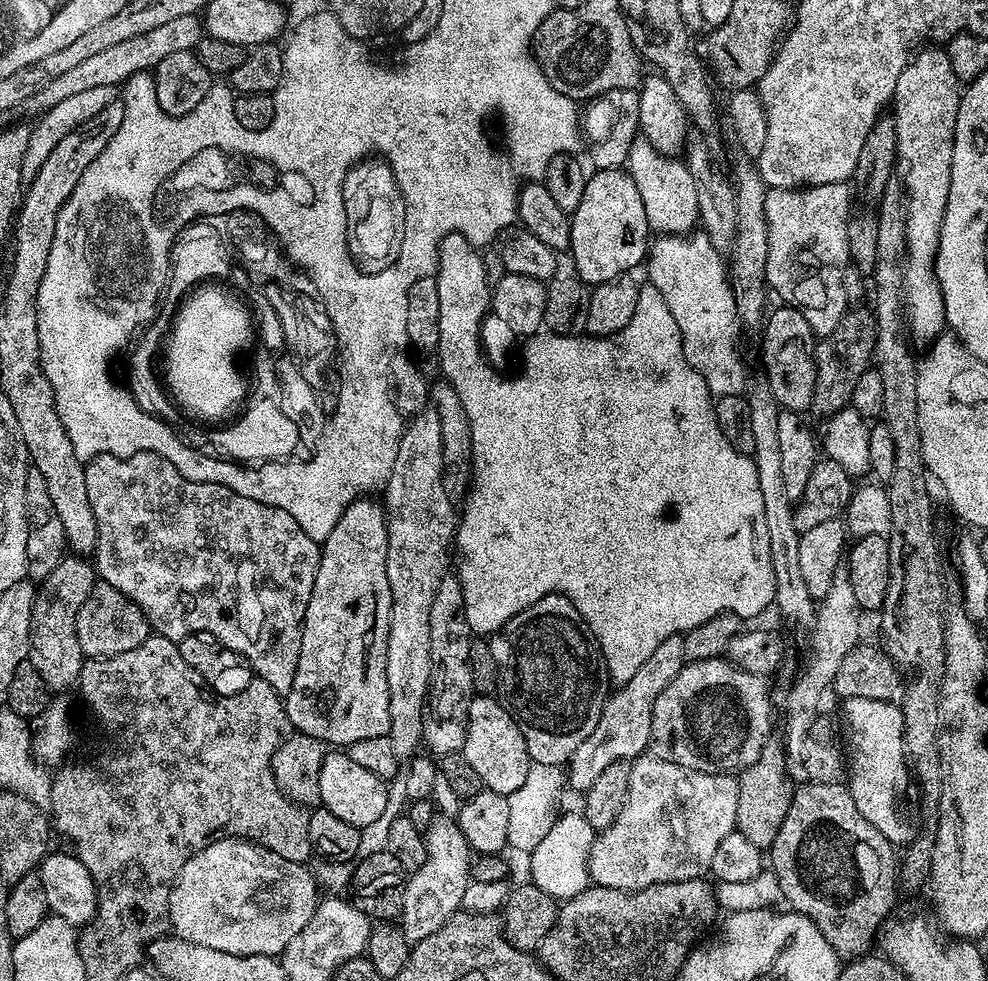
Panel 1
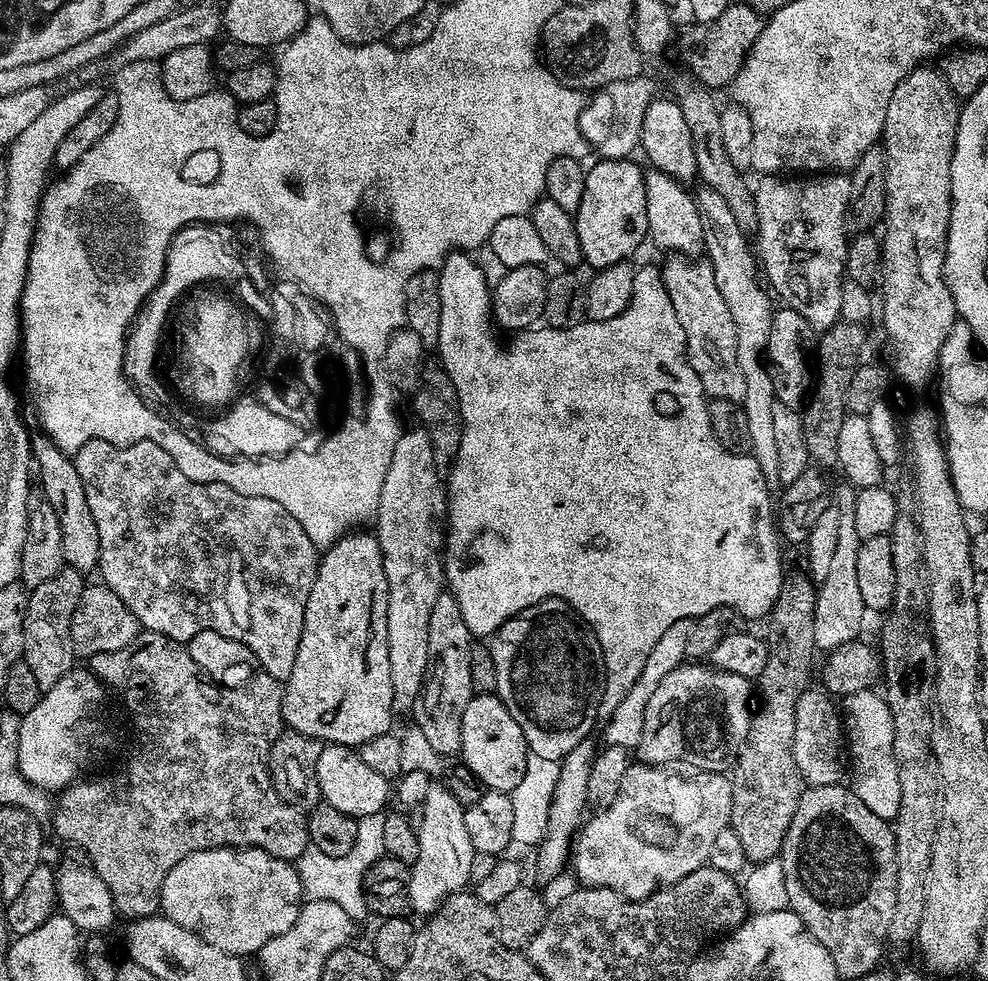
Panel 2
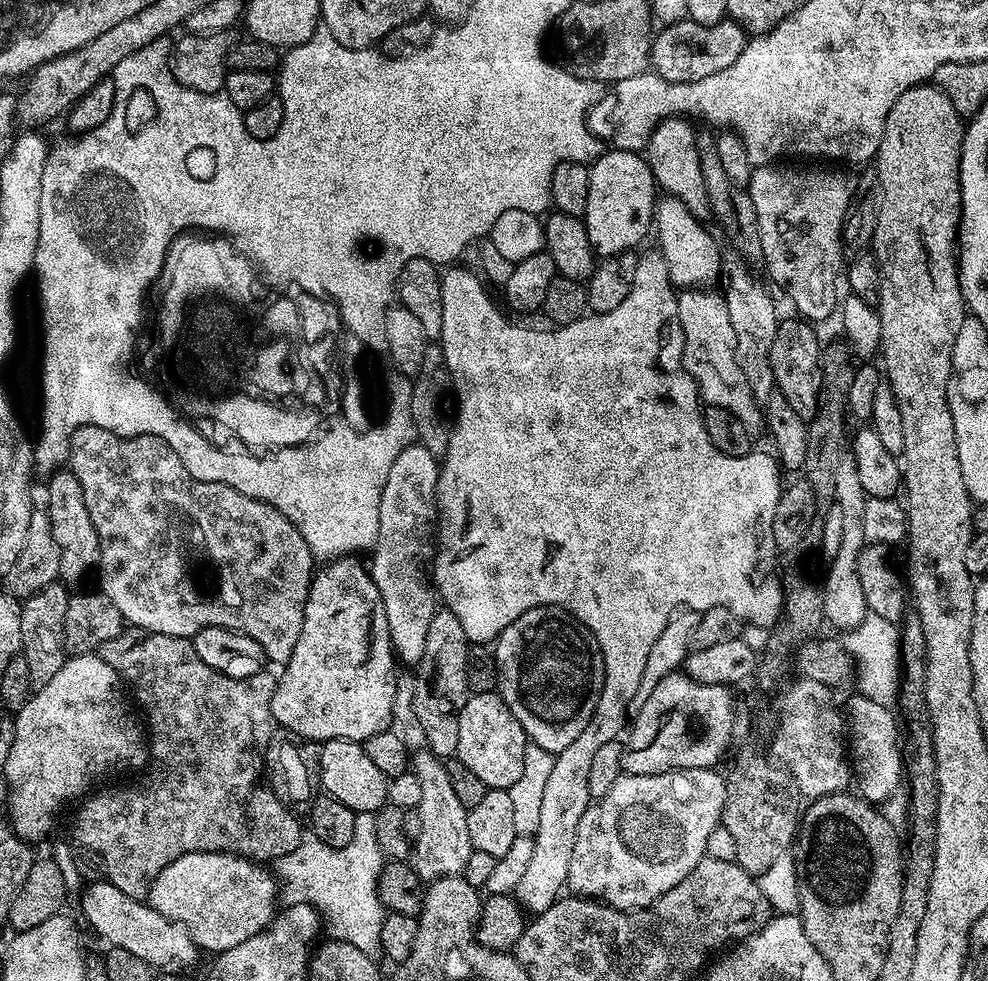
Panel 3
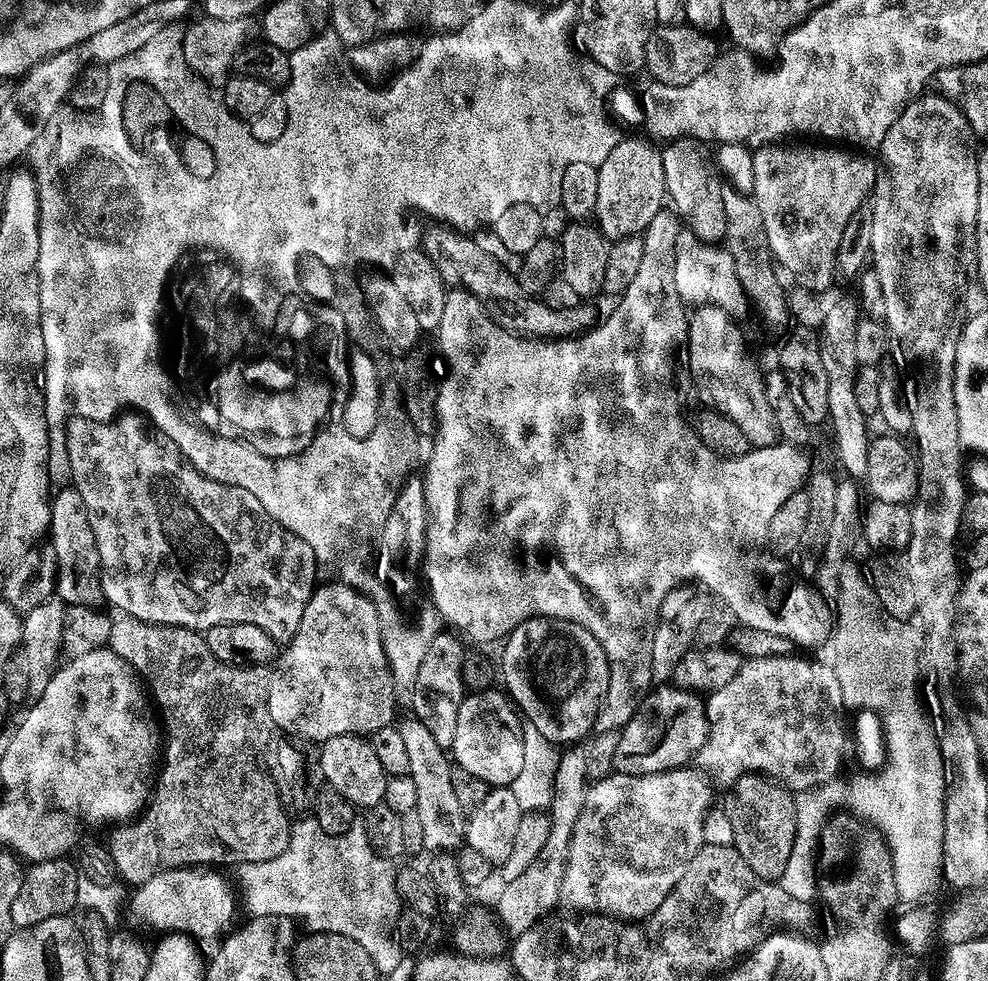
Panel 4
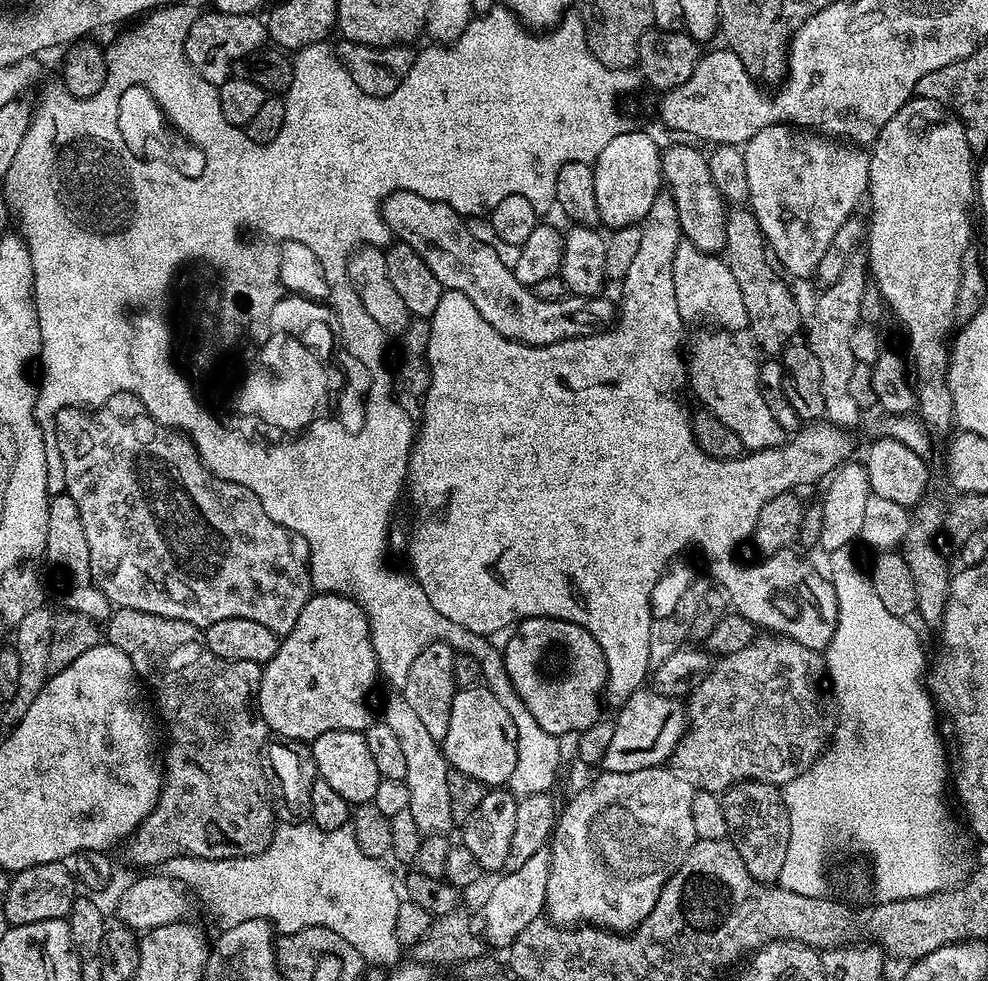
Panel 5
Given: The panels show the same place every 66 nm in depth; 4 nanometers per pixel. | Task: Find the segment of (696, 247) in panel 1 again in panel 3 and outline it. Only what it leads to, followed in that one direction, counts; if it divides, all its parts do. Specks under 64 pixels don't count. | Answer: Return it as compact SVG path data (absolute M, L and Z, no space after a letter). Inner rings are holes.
M684 290L676 298L678 318L684 331L684 369L688 371L690 378L696 384L696 390L700 393L700 399L705 405L730 410L730 414L737 416L746 425L755 426L756 423L759 425L762 420L761 407L751 392L741 367L737 365L737 359L734 358L736 342L727 304L723 295L716 293L715 296L714 293L708 291L712 290Z

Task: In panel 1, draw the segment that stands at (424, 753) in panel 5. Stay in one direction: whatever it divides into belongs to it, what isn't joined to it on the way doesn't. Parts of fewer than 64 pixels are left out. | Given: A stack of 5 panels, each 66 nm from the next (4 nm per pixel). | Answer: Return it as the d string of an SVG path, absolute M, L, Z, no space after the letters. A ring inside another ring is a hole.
M437 815L424 832L426 862L407 877L398 927L410 942L430 938L448 919L461 911L462 894L470 882L470 849L466 838L450 816Z

